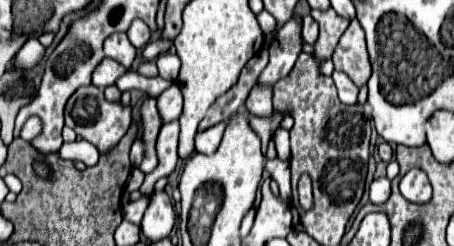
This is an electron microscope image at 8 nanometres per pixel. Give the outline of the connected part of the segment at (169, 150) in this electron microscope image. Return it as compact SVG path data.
M173 120L173 122L163 124L163 128L159 132L159 138L157 138L159 166L157 166L155 172L145 176L145 182L139 188L141 196L149 196L153 192L155 180L159 180L163 176L169 176L175 170L175 164L177 164L177 158L179 158L177 156L177 140L179 140L179 122Z

